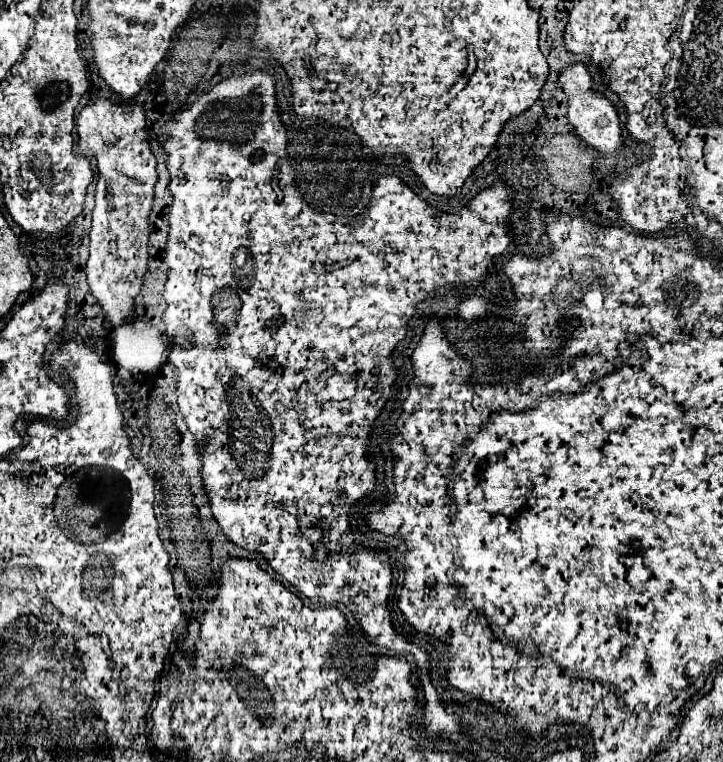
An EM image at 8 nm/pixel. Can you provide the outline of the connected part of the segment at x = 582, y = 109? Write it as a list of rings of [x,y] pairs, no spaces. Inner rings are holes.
[[[583,63],[565,67],[559,77],[559,87],[563,87],[563,91],[567,93],[567,103],[569,103],[567,119],[583,141],[587,141],[595,151],[601,151],[601,153],[615,153],[615,151],[623,149],[617,109],[611,105],[611,101],[607,97],[601,97],[599,93],[595,93],[591,89],[591,75]]]

